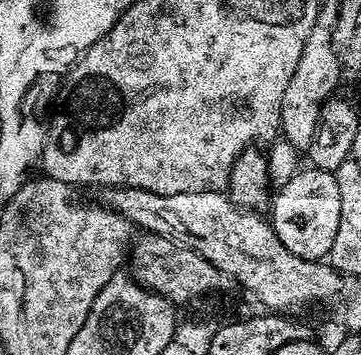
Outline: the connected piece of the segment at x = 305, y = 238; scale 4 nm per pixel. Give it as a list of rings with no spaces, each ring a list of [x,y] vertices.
[[[303,167],[289,183],[278,186],[277,192],[273,197],[273,224],[275,233],[301,259],[317,261],[326,258],[333,247],[333,238],[337,236],[337,223],[341,223],[341,194],[337,191],[337,179],[334,172],[329,169],[317,169],[314,167]]]

